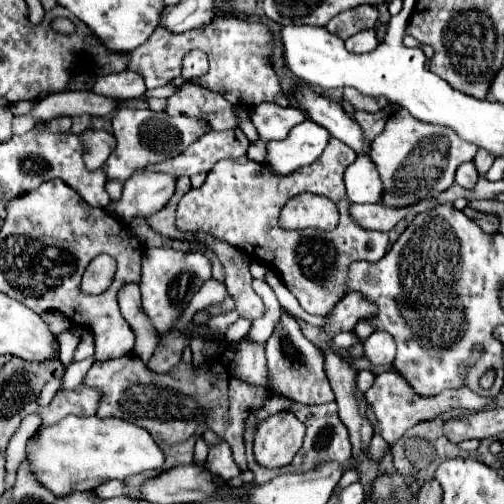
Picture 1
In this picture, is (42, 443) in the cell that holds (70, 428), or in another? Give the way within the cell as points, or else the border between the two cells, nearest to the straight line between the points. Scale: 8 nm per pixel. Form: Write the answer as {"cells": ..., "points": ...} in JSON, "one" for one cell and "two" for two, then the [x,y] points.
{"cells":"one","points":[[55,436]]}

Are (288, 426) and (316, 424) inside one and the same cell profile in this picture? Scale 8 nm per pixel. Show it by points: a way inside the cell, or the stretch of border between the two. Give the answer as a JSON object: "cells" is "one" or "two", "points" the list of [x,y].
{"cells":"two","points":[[295,454],[303,445],[306,427],[295,415],[292,415],[292,412],[279,412],[269,416],[261,423]]}

